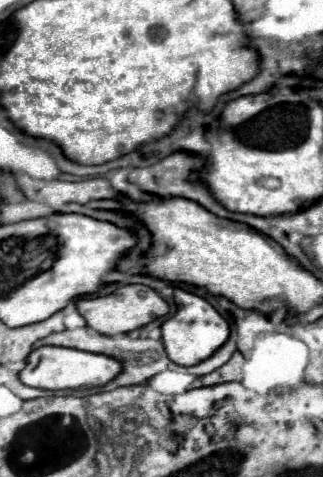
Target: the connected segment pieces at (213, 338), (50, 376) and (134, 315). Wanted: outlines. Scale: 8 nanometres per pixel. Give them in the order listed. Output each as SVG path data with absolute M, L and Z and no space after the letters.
M174 288L174 302L178 310L162 324L162 342L172 362L178 362L180 366L194 366L212 356L228 340L230 328L228 322L218 314L218 310L196 294Z
M42 346L38 350L32 350L32 354L28 356L28 364L20 372L20 380L26 386L44 388L44 390L88 390L88 388L106 386L122 370L124 370L122 362L106 354L82 352L82 350L60 348L60 346Z
M130 284L130 286L122 286L118 290L114 290L108 296L92 296L92 298L78 298L76 300L76 308L82 314L82 318L86 320L88 328L92 328L98 334L104 336L116 336L116 334L128 334L156 318L162 318L168 314L168 304L158 296L158 292L154 292L148 286L142 284Z

